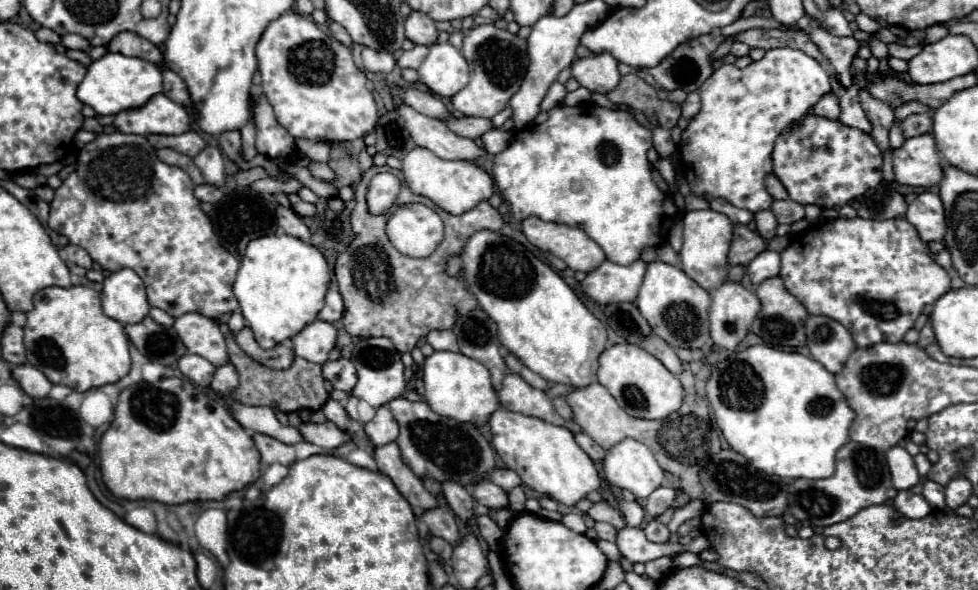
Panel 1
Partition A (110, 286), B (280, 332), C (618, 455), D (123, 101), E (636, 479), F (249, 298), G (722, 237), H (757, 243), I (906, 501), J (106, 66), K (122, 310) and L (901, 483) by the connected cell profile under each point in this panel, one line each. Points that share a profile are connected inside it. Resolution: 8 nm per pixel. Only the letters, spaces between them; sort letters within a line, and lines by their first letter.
A K
B F
C E
D J
G
H
I
L

